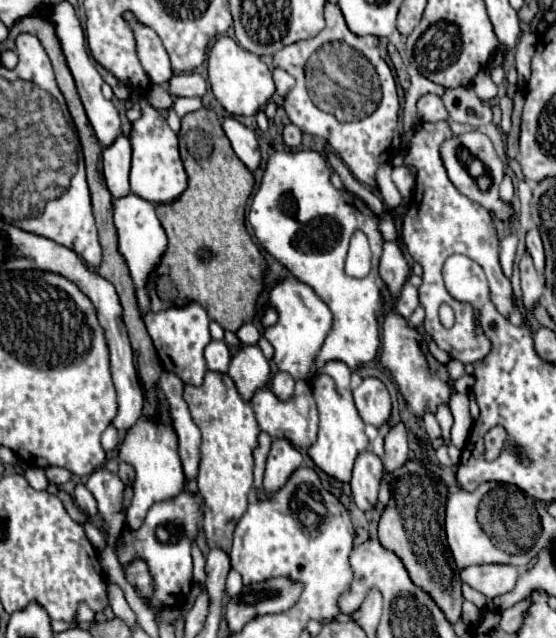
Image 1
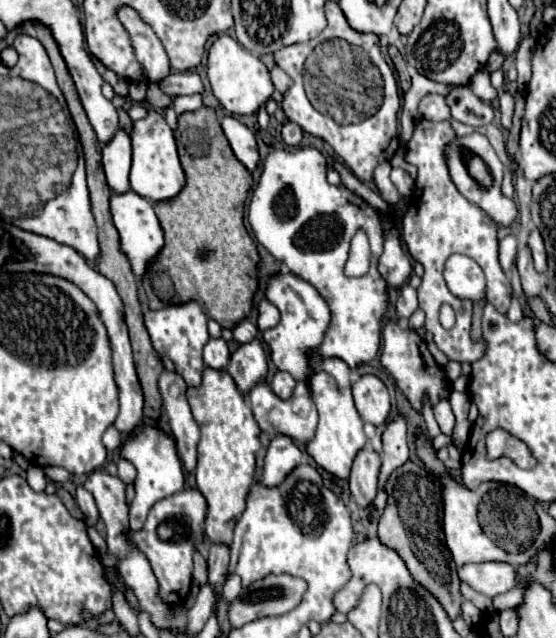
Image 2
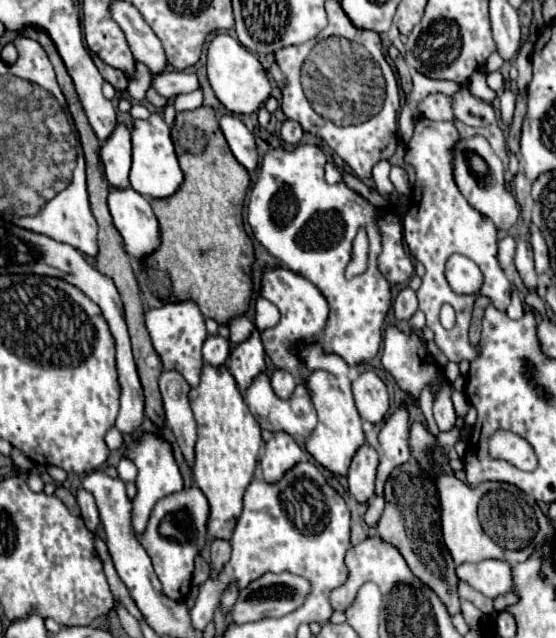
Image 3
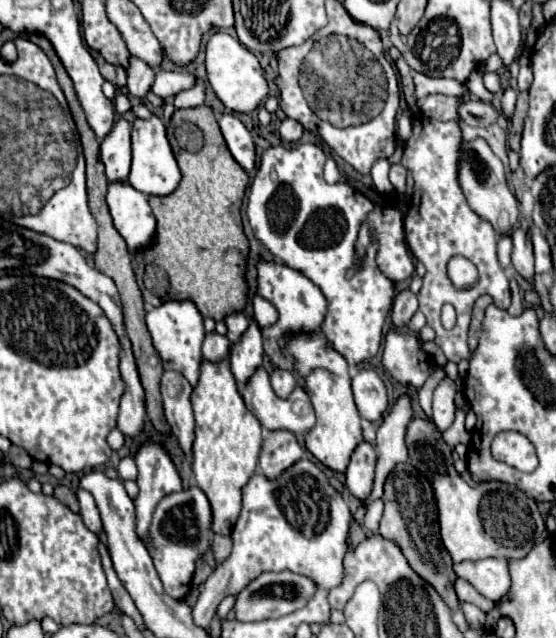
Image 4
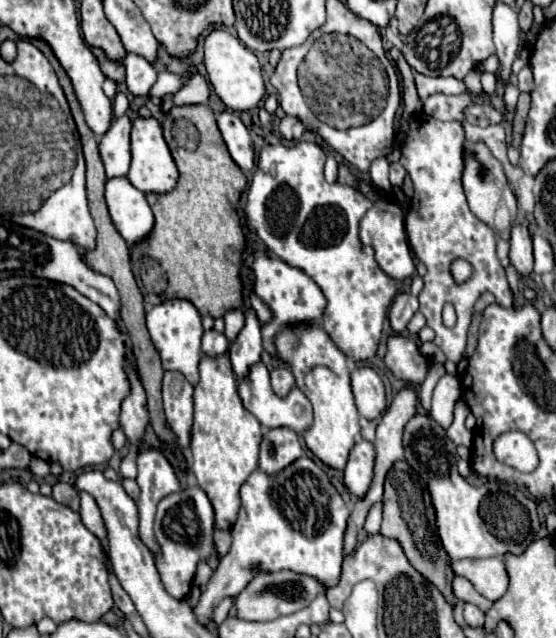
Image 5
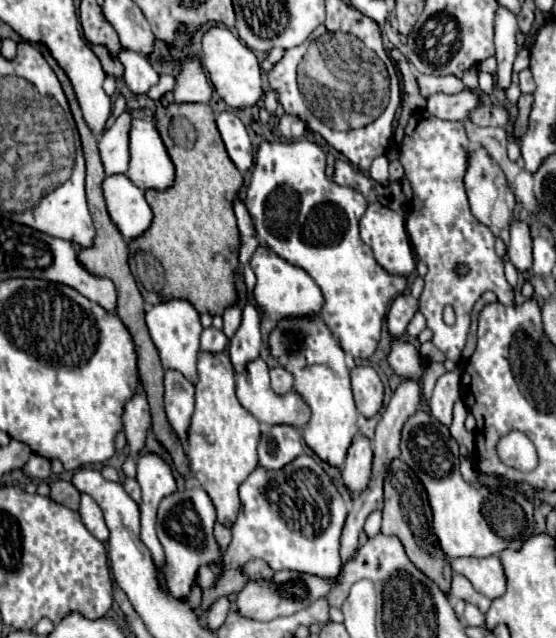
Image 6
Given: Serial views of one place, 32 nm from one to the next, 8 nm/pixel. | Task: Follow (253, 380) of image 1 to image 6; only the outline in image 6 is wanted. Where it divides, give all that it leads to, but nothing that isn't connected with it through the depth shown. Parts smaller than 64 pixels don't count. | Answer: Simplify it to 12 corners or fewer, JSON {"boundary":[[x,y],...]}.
{"boundary":[[252,302],[228,344],[234,370],[260,354],[260,316]]}

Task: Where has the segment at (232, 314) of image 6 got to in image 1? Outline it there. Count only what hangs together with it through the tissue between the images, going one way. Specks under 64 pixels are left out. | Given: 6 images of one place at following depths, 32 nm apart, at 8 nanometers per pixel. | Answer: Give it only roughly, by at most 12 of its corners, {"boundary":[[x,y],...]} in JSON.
{"boundary":[[246,322],[236,330],[242,344],[256,344],[260,332]]}

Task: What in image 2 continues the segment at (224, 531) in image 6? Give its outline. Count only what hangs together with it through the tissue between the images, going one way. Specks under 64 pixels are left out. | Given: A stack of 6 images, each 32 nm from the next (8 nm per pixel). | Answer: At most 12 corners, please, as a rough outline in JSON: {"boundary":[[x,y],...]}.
{"boundary":[[212,544],[208,582],[220,592],[230,560],[228,544]]}

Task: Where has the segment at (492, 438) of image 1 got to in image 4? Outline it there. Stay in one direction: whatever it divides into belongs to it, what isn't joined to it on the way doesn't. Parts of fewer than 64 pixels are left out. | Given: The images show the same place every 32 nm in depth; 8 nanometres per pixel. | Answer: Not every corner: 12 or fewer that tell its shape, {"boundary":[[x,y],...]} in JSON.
{"boundary":[[500,432],[492,456],[520,472],[532,472],[538,456],[520,432]]}

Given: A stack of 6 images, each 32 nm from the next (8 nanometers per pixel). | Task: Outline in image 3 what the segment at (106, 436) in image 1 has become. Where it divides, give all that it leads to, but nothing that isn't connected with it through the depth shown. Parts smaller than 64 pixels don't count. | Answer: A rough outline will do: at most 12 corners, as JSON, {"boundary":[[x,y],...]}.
{"boundary":[[110,428],[104,440],[110,450],[118,450],[124,438],[118,428]]}

